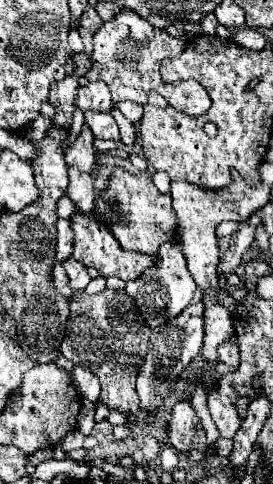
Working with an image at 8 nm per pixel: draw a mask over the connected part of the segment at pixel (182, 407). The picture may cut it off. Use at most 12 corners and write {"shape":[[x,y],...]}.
{"shape":[[191,403],[173,407],[169,443],[187,451],[199,419]]}

